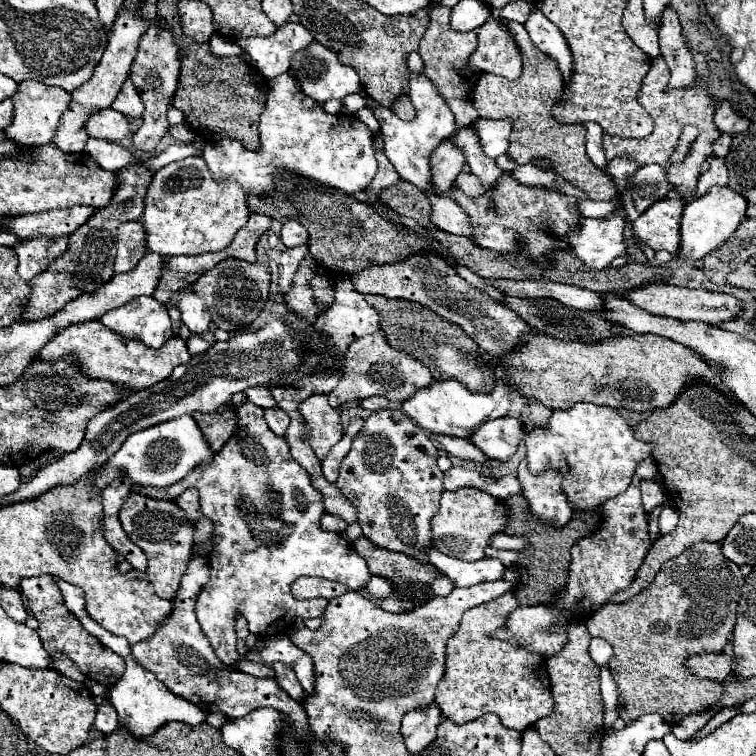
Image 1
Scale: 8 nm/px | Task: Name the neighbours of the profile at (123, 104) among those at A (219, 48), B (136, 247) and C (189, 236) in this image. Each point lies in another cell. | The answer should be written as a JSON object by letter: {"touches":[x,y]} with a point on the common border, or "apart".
{"A":"apart","B":"apart","C":"apart"}

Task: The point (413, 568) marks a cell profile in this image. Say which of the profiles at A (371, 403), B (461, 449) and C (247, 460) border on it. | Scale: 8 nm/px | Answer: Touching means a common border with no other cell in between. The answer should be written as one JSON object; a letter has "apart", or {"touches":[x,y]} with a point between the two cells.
{"A":"apart","B":"apart","C":{"touches":[362,558]}}

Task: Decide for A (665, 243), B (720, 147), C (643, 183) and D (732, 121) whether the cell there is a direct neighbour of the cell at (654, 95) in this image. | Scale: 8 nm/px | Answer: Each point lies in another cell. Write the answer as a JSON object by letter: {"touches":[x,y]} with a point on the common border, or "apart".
{"A":{"touches":[681,197]},"B":{"touches":[713,142]},"C":{"touches":[665,172]},"D":{"touches":[714,121]}}

